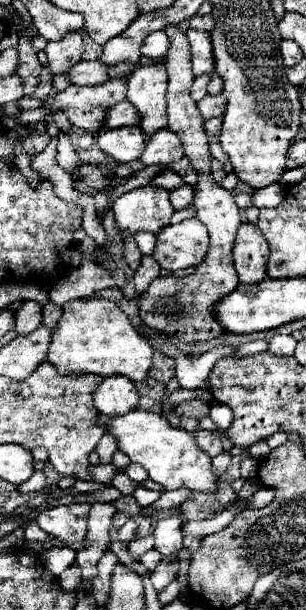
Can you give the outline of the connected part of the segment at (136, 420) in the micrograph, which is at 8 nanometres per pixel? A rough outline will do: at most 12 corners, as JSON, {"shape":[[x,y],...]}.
{"shape":[[163,415],[99,417],[165,489],[217,493],[195,435]]}

